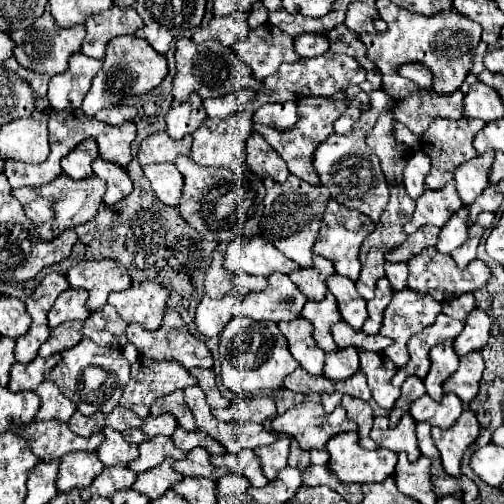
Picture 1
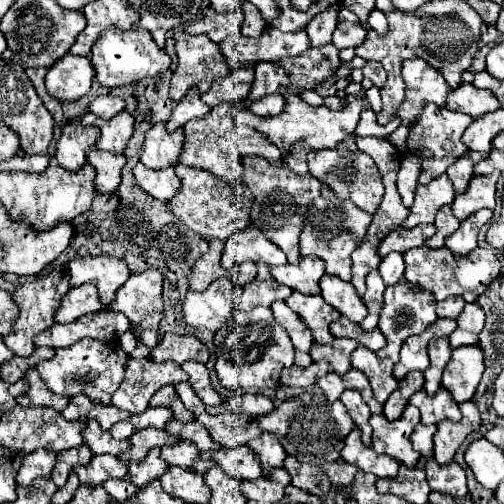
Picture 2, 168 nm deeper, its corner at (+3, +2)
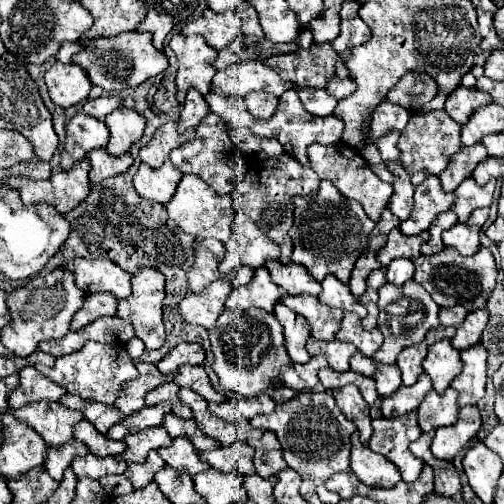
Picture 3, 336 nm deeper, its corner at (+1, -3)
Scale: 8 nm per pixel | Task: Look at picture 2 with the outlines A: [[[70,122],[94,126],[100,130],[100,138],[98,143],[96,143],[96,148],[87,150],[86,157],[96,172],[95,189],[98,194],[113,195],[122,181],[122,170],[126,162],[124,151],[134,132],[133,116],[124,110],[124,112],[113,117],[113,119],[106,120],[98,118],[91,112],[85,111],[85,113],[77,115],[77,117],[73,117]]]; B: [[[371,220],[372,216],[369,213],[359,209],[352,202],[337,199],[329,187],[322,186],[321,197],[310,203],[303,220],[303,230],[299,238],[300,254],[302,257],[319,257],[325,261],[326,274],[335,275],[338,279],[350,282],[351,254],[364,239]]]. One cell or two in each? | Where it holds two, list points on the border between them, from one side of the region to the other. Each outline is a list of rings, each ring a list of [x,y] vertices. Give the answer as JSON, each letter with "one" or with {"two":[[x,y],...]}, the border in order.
{"A":{"two":[[96,148],[98,147],[101,150],[115,154],[123,154]]},"B":"one"}

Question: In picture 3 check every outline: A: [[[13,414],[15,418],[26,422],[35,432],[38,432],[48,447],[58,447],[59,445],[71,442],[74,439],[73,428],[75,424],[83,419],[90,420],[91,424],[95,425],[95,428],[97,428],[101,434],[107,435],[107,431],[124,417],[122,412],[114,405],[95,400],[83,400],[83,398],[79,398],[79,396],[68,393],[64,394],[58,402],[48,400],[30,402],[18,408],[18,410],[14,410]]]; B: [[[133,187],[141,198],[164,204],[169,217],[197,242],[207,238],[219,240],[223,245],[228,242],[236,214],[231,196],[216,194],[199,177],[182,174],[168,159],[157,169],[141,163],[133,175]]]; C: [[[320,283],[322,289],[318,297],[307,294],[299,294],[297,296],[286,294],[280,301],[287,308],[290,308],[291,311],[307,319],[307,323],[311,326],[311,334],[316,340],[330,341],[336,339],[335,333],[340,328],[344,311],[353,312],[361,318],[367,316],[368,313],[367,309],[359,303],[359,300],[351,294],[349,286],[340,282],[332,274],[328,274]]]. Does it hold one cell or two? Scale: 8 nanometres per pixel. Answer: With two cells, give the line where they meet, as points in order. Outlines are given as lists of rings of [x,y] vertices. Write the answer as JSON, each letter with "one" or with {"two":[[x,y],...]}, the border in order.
{"A":{"two":[[58,402],[64,406],[79,410],[84,418]]},"B":{"two":[[184,175],[179,180],[166,204]]},"C":{"two":[[317,298],[327,305],[344,310]]}}

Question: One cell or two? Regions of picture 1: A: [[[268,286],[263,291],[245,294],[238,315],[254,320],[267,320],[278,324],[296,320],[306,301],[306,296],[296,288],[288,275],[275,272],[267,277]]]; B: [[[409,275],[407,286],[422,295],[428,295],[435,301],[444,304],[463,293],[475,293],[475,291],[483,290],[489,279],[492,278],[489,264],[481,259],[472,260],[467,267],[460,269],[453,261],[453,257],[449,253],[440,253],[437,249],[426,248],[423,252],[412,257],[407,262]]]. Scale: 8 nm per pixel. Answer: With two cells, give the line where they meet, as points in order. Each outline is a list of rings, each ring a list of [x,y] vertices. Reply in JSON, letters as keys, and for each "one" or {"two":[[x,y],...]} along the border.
{"A":"one","B":"one"}

